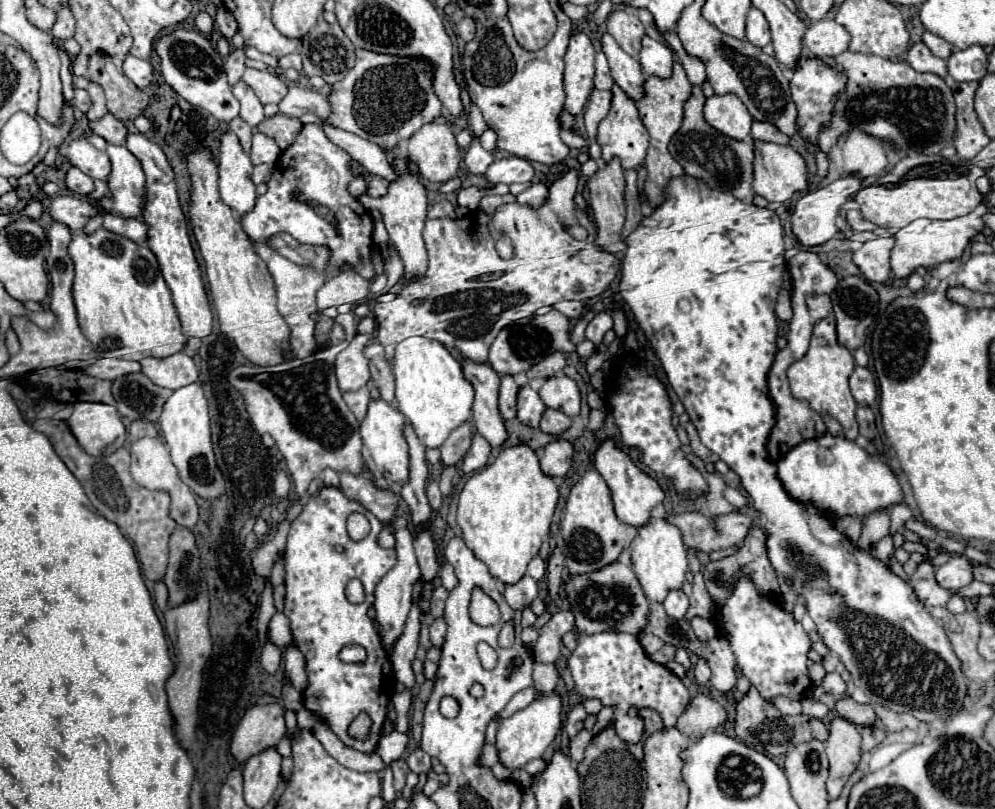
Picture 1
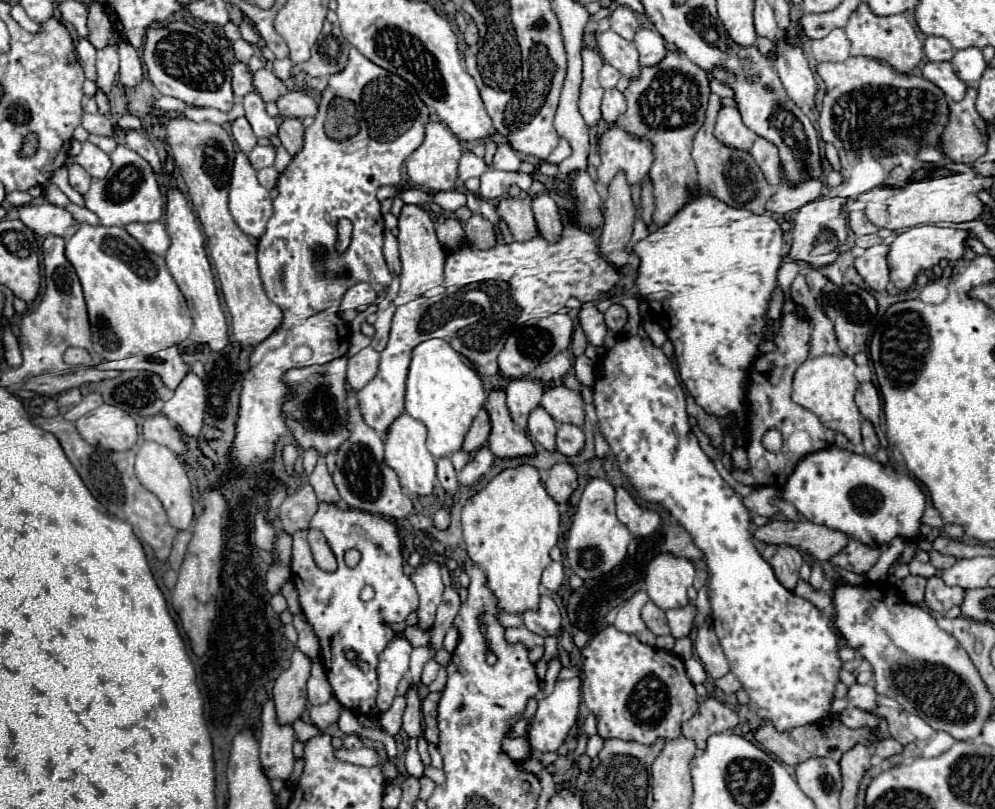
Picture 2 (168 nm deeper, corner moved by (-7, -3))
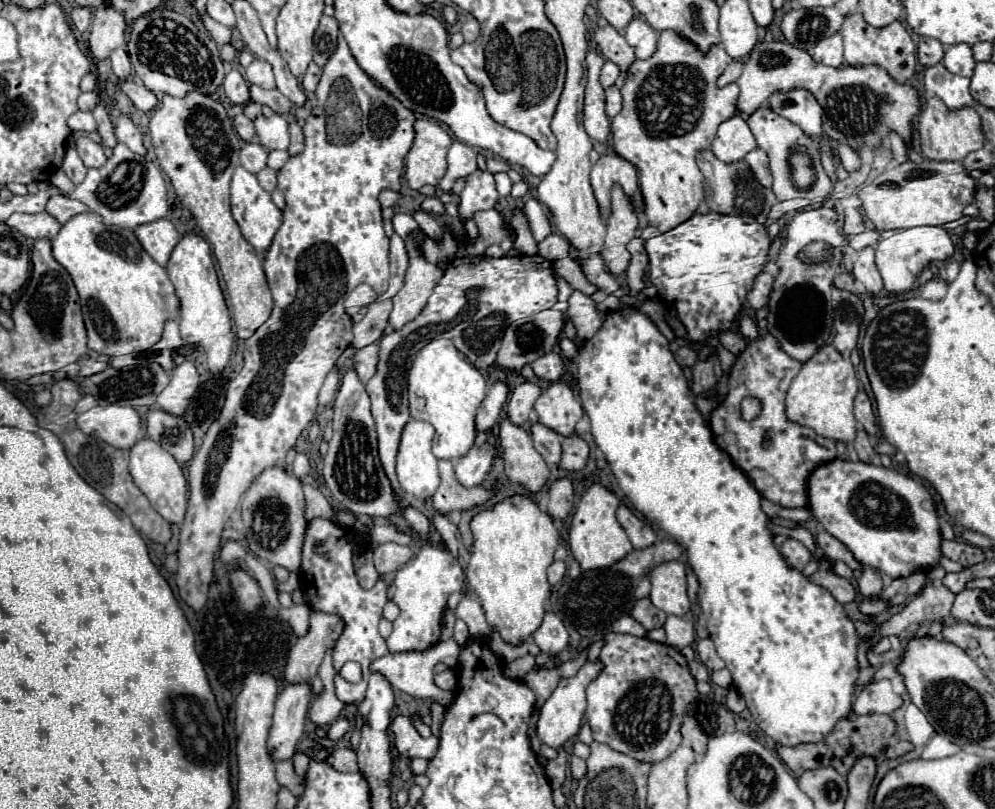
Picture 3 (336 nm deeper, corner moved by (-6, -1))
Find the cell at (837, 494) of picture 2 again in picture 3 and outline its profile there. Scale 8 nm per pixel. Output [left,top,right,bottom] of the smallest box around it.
[808,459,942,579]

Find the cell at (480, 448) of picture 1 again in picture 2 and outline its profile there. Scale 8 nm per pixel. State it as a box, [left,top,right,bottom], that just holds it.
[459,447,495,485]

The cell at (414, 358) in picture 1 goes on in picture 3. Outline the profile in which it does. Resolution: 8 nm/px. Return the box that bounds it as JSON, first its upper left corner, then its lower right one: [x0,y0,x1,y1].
[408,339,486,459]

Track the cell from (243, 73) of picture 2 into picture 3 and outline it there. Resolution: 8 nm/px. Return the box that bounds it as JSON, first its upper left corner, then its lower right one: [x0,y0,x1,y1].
[224,69,250,105]

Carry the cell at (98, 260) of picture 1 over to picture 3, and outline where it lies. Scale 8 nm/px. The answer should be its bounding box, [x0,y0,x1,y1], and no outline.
[52,213,180,357]

